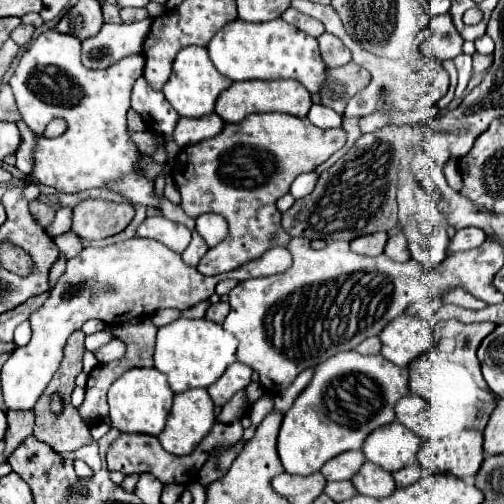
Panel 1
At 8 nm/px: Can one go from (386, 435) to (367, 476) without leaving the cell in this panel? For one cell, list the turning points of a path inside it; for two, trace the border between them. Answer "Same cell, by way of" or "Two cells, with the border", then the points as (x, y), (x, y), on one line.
Two cells, with the border (366, 461), (372, 462), (373, 464), (376, 464), (377, 466), (383, 468), (383, 470), (389, 472)

